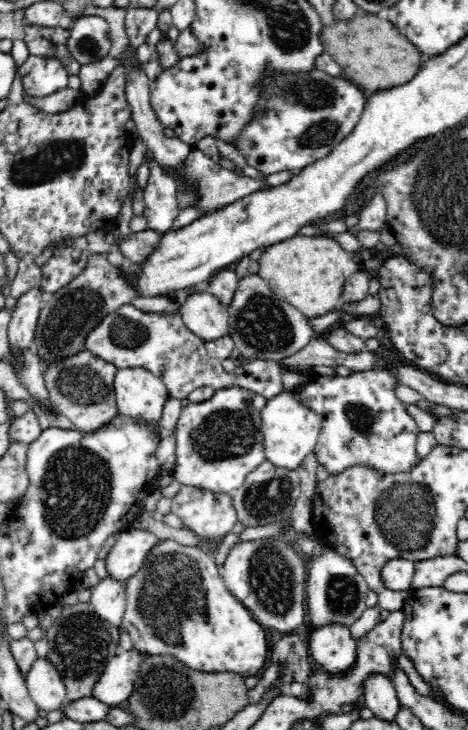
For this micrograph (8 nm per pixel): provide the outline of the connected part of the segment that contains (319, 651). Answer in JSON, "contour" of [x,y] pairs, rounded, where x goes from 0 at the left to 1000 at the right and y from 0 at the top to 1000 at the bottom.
{"contour":[[[697,855],[650,863],[667,904],[707,923],[739,923],[765,904],[763,877],[744,858]]]}

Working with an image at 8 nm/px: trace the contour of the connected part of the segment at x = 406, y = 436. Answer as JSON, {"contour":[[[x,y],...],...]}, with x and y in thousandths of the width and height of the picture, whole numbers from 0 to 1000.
{"contour":[[[795,504],[782,510],[752,510],[746,515],[669,514],[650,529],[624,537],[650,558],[682,570],[686,590],[671,614],[679,634],[692,637],[703,651],[722,652],[756,638],[782,638],[810,644],[814,649],[868,649],[897,636],[889,623],[889,599],[897,588],[870,564],[870,555],[846,542],[855,519],[840,507]]]}

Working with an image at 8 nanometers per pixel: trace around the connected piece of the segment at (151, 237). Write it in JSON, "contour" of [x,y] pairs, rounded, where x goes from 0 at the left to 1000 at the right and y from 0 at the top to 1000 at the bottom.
{"contour":[[[312,312],[299,318],[282,318],[252,329],[252,338],[276,356],[276,362],[295,363],[316,356],[316,348],[329,345],[342,326],[346,321]]]}

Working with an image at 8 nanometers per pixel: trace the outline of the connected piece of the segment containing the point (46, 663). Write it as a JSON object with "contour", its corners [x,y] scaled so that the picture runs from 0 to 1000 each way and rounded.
{"contour":[[[100,900],[77,901],[51,927],[64,956],[85,973],[124,973],[141,960],[135,929]]]}

